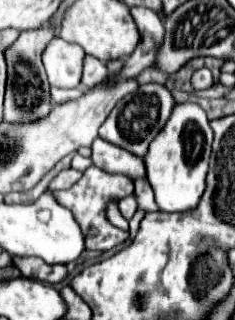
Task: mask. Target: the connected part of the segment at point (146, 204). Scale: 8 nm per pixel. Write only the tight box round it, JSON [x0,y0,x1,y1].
[134,179,158,211]

